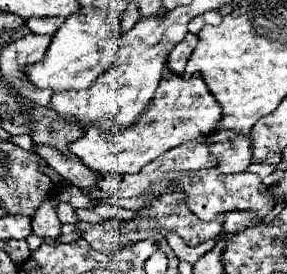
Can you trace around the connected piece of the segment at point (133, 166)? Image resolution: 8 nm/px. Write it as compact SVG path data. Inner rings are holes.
M164 69L164 77L154 93L154 99L148 103L148 109L126 129L104 131L96 125L86 125L84 135L70 143L68 149L82 159L92 171L106 173L140 173L158 155L174 149L182 141L204 139L212 129L216 129L222 117L222 109L212 93L206 89L206 83L200 75L192 75L188 81L180 75Z

